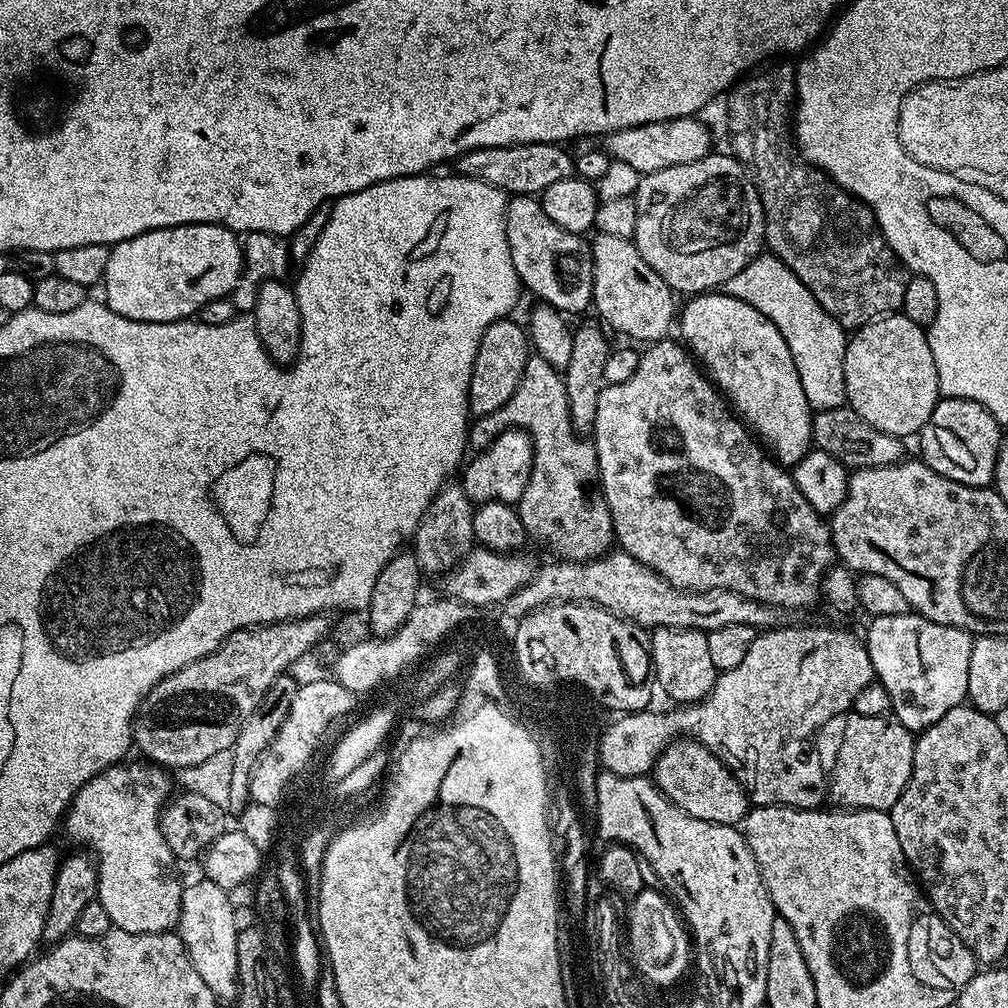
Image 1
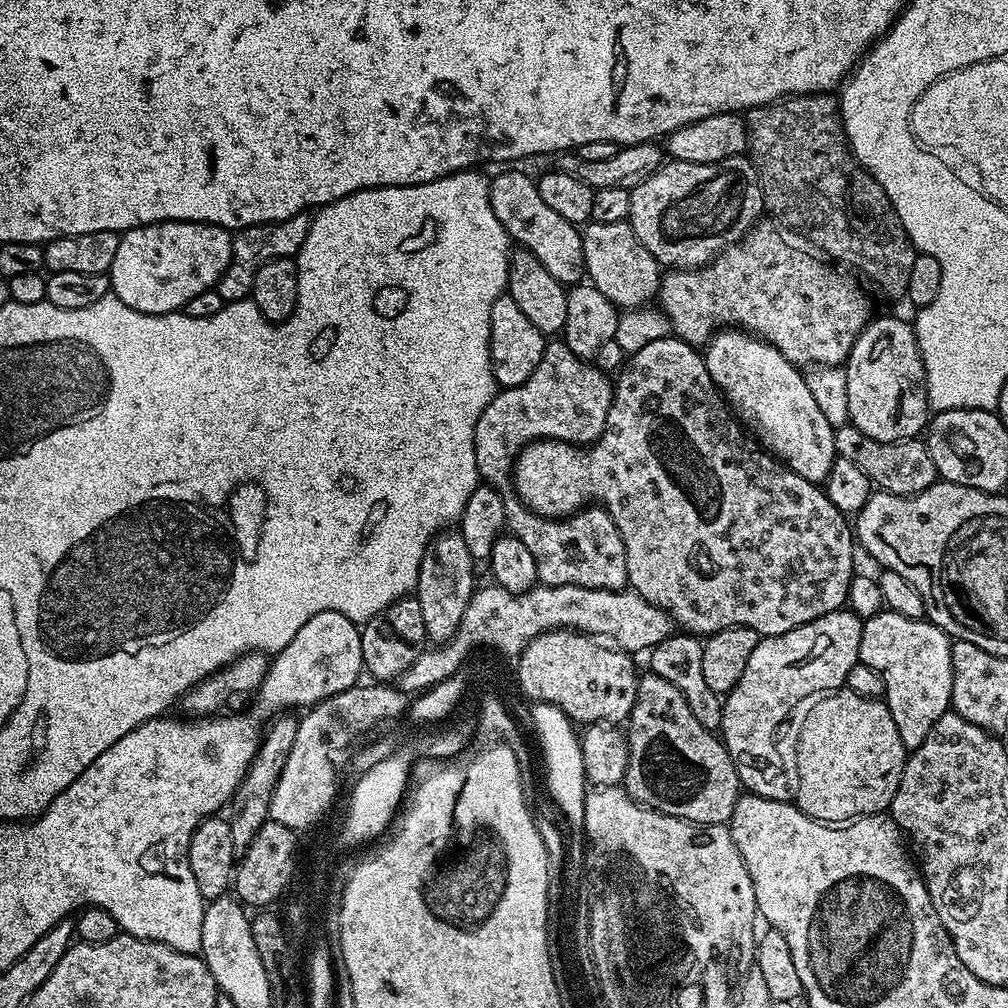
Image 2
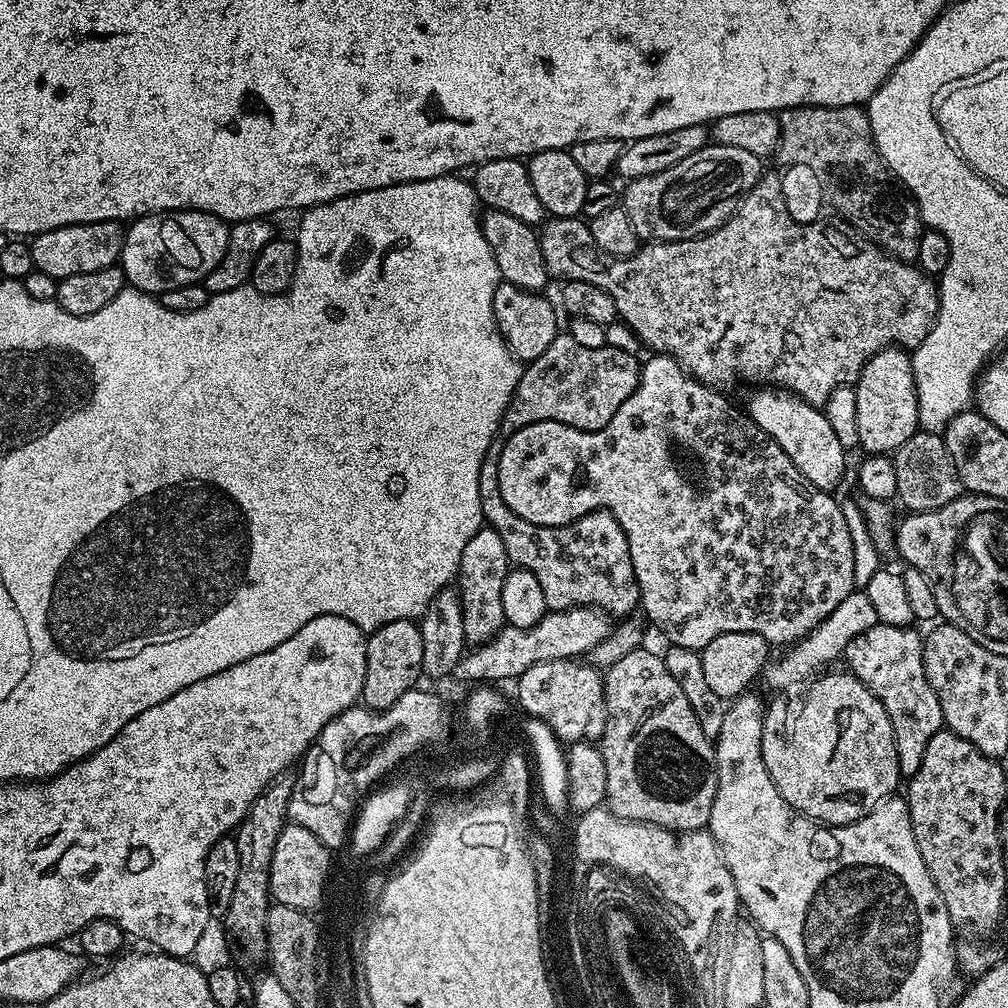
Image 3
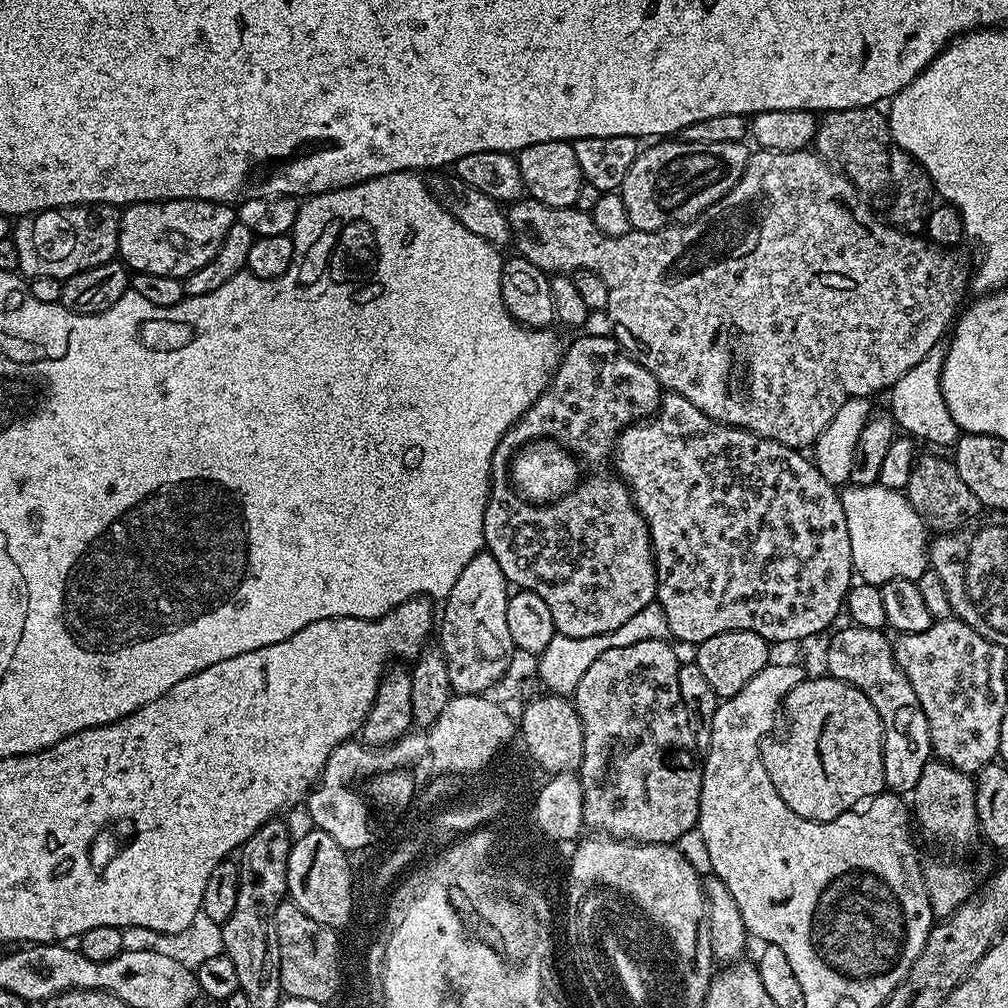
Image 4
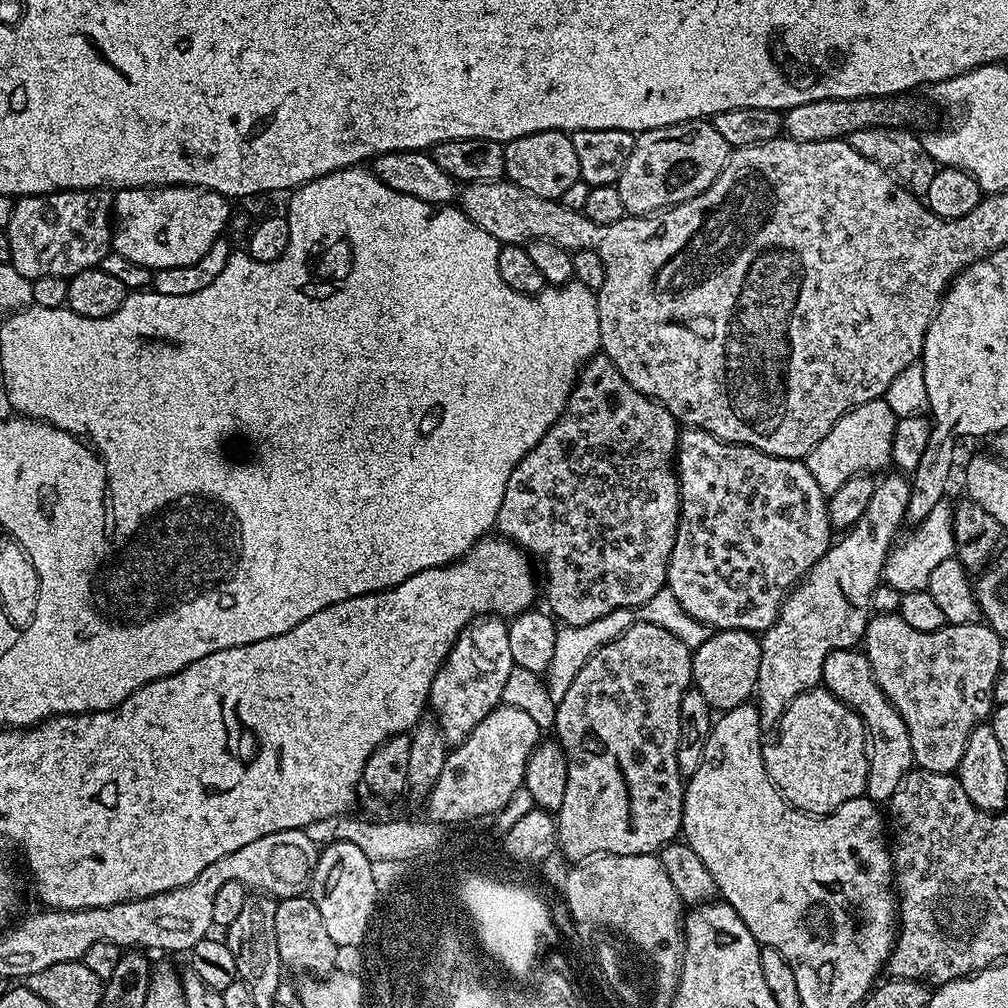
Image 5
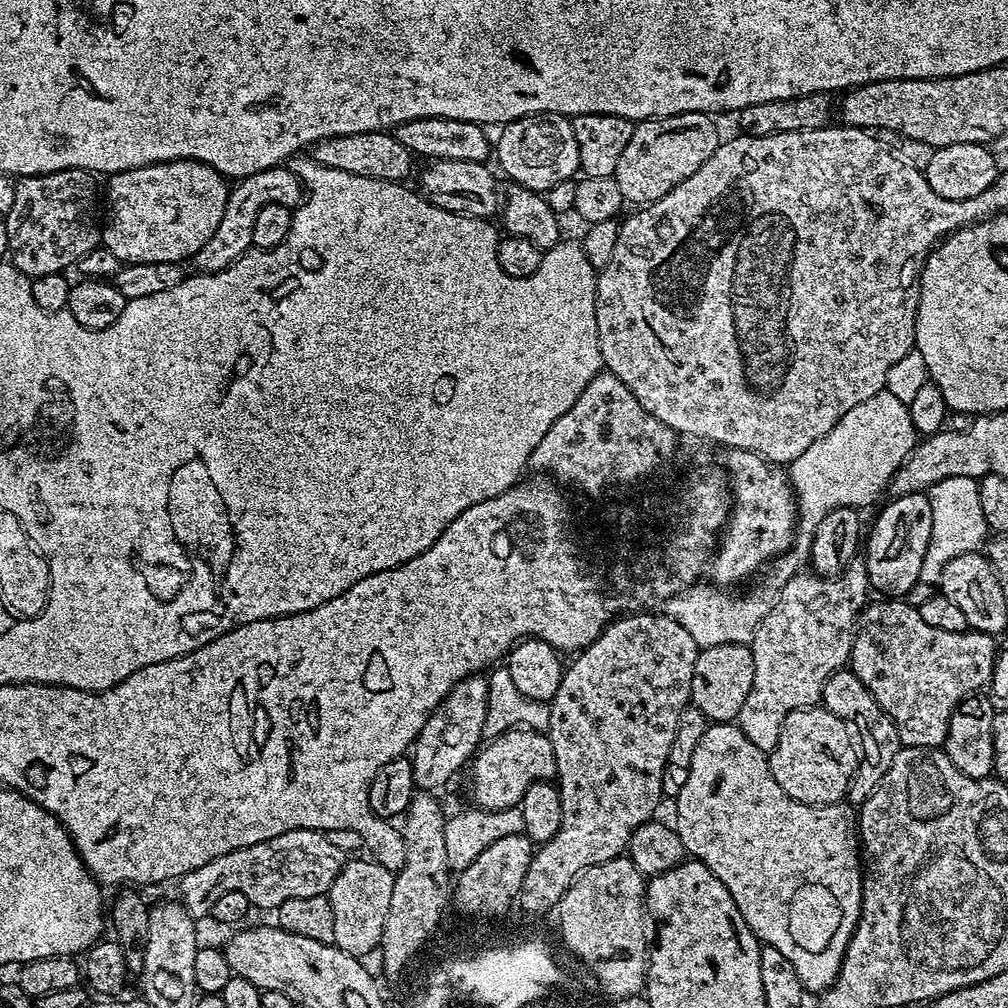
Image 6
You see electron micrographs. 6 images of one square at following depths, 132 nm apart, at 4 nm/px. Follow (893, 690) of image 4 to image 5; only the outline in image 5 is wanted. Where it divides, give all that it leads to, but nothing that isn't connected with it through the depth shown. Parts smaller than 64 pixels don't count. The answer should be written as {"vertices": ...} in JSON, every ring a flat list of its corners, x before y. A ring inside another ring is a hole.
{"vertices":[[843,648,834,650,822,662,822,684,830,694,834,694,845,704,859,714,861,722,864,723,867,739,870,741,868,750,868,773,866,774,866,795,869,800,887,802,892,799,893,794,898,790,902,778,906,778,908,772,913,771,914,761,910,750,910,730,906,730,906,722,902,722,902,714,882,694,878,682,874,678,874,670,870,670,870,662,863,651,856,648]]}

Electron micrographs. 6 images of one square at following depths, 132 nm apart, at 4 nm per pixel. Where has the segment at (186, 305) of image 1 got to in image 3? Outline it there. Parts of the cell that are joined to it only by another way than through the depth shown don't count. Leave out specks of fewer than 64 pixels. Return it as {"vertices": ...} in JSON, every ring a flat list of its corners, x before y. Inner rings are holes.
{"vertices":[[185,210,182,212,154,212,150,216,142,216,133,219,127,225,124,233,124,245,122,246,122,254,120,255,118,264,124,270,124,279,133,288,137,288,140,292,149,294,159,294,168,292,171,288,181,288,187,284,194,284,203,281,206,274,210,274,210,270,214,270,214,266,218,266,218,262,222,262,222,258,226,254,226,246,228,245,229,225,225,221,219,220,216,216,211,216,208,212,194,212]]}

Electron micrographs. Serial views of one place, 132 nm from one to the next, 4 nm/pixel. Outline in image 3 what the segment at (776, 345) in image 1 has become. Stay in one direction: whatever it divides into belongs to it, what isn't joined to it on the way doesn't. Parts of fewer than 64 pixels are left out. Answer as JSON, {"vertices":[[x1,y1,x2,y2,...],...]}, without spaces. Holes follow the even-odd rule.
{"vertices":[[760,390,748,400,746,411,753,422,761,428,798,467,803,477,824,491,835,491,846,470,846,449,838,442,830,422,817,405,808,404,787,390]]}

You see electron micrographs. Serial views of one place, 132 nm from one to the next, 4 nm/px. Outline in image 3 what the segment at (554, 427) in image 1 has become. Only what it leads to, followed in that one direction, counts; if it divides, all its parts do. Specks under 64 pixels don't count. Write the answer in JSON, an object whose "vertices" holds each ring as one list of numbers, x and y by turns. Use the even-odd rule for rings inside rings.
{"vertices":[[557,334,554,342,550,342,550,347,543,354,538,354,538,358,531,361,521,371,520,381,510,398,510,402,504,411,504,417,500,420,500,432,511,434,517,432,522,426,542,422,543,420,553,420,562,422,566,426,574,426,578,430,593,432,602,430,618,414,618,406,634,394,634,390,640,381,641,361,626,350,603,347,591,348,582,346,574,342,574,338,567,334],[492,454,482,462,478,494,484,524,498,532,509,561,538,578,538,586,542,586,546,606,551,611,600,608,613,618,628,618,632,611,637,611,640,591,630,562,630,546,622,526,609,512,591,512,557,528,539,528,526,522,526,518,518,518,518,514,511,512,500,497,496,456]]}

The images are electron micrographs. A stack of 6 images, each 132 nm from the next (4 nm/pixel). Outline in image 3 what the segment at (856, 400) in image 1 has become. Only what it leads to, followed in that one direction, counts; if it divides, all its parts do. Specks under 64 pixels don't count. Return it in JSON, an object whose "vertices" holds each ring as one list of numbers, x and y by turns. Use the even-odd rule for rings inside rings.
{"vertices":[[899,346,884,348,865,362,854,387,858,398,859,447,868,454,895,453,920,428,911,355]]}

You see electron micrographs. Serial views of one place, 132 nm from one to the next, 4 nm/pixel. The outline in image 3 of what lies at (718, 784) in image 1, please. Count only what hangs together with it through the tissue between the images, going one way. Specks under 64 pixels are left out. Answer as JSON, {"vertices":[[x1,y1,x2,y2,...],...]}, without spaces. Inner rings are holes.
{"vertices":[[635,648,603,673,606,726,598,747,606,762,606,804,615,816,624,820,656,824,672,832,698,832,708,827,714,794,718,790,716,750,713,741,702,734,702,726,698,726,690,702,686,694,682,694,682,686,678,686,670,670,666,670,663,655,655,656,646,648]]}

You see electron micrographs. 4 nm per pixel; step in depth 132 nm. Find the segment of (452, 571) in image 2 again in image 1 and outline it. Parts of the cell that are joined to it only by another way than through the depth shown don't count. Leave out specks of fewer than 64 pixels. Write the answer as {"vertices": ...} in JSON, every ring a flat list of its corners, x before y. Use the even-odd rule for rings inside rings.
{"vertices":[[449,482,430,502,426,514,422,514,420,525,416,527,414,553,420,564,421,573,441,572,447,574,472,551,472,514,474,504,468,500,461,485]]}

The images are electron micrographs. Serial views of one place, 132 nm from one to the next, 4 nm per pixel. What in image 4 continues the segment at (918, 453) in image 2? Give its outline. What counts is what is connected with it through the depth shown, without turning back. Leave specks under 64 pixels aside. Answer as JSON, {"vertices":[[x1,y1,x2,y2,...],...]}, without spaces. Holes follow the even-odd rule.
{"vertices":[[920,454,915,457,906,495,910,505,918,512,919,518,922,518,925,527,933,533,943,534,956,528,963,528,965,524,977,519,981,515,982,505,978,498,974,498,970,486,962,482,962,474,958,474,955,463,949,457,948,460,944,457,947,455,936,455,940,456]]}

